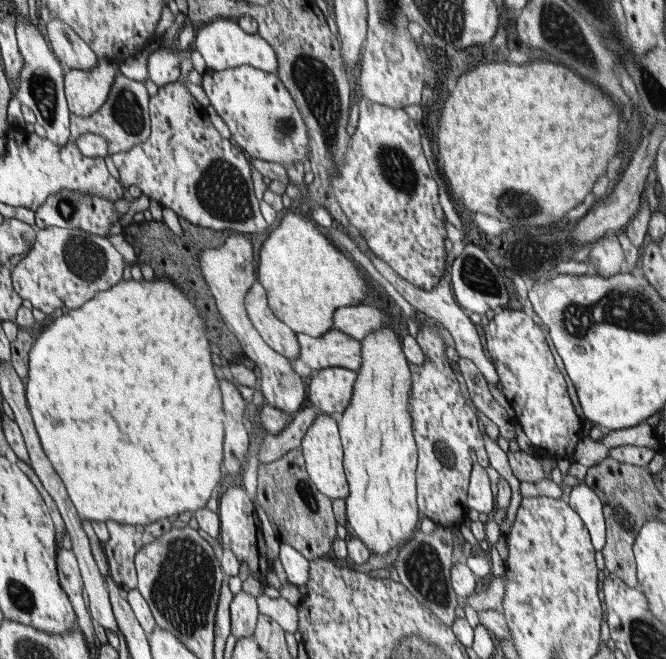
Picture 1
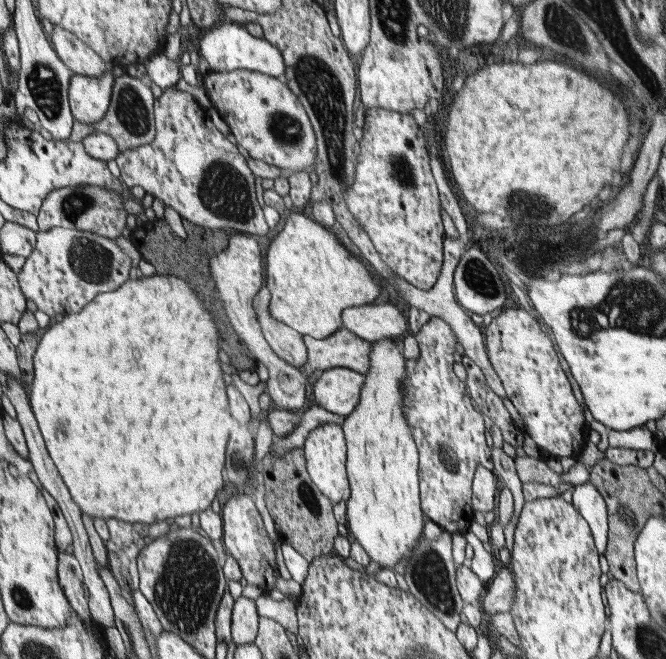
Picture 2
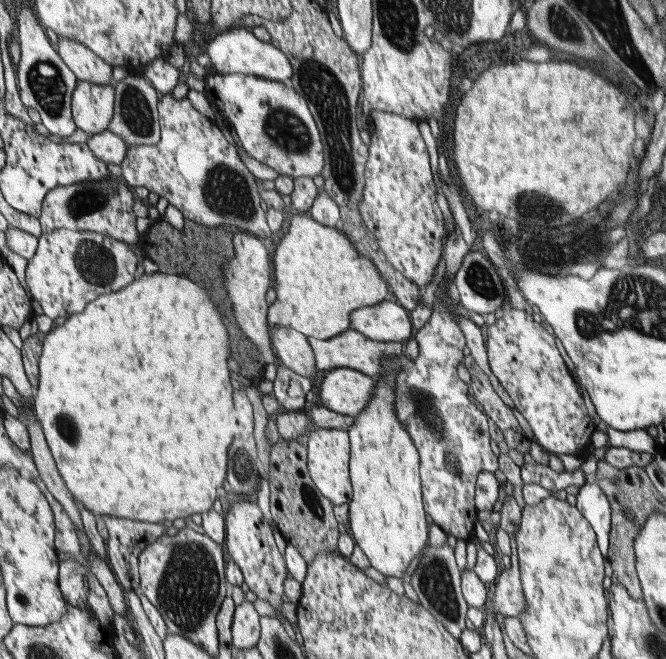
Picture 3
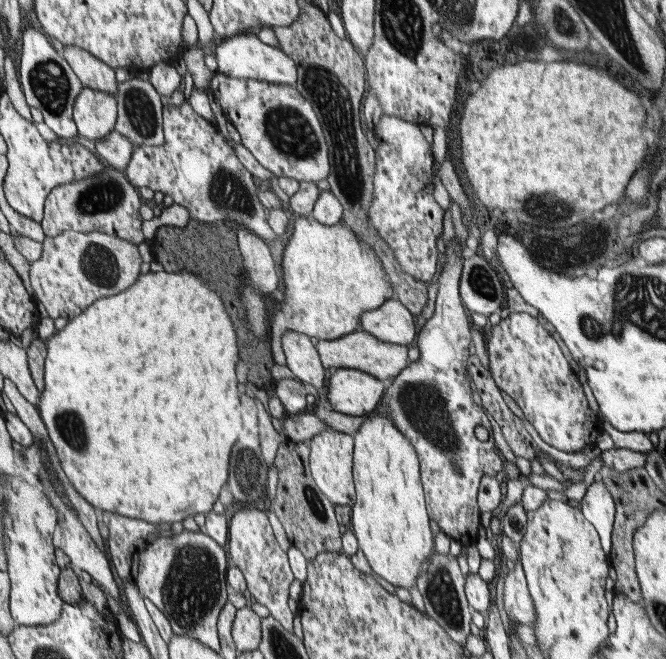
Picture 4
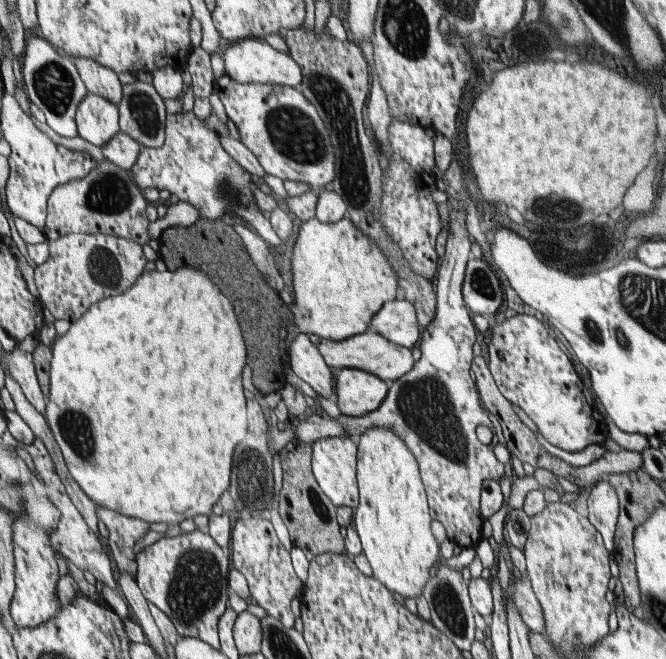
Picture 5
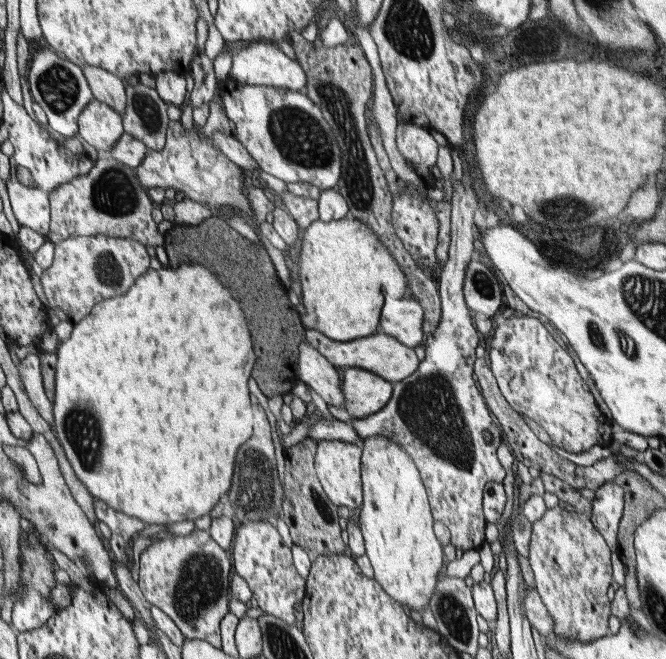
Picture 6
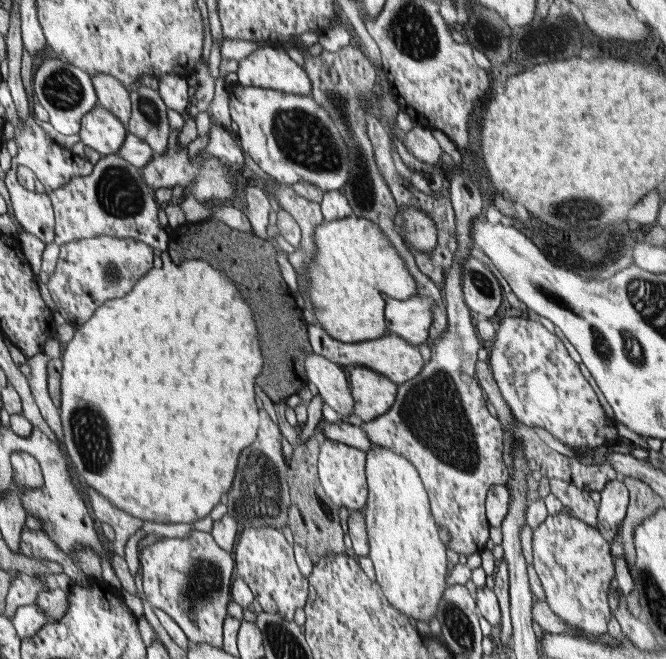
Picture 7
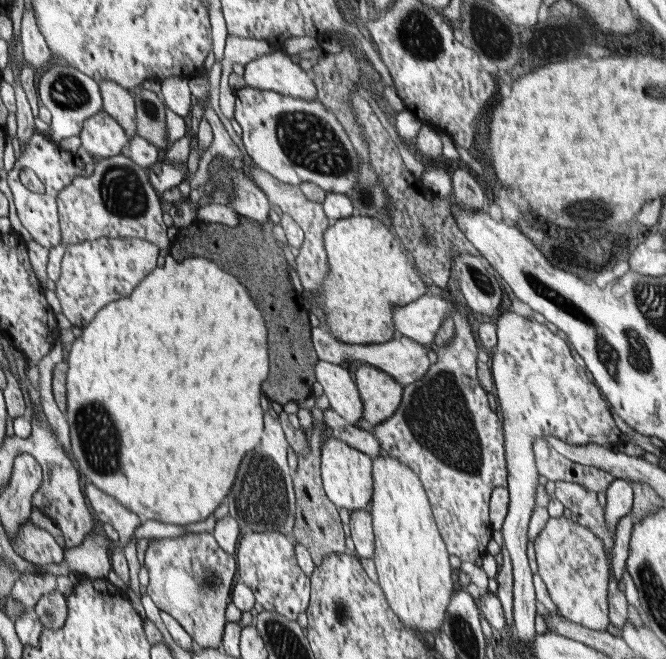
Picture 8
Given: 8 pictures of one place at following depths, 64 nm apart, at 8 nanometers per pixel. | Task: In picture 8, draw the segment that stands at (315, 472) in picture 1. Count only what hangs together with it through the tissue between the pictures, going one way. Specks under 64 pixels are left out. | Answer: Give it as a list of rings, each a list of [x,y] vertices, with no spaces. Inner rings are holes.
[[[327,436],[321,444],[321,482],[327,498],[337,508],[347,508],[351,512],[363,510],[369,498],[373,498],[373,472],[369,472],[369,456],[347,446],[345,442]]]

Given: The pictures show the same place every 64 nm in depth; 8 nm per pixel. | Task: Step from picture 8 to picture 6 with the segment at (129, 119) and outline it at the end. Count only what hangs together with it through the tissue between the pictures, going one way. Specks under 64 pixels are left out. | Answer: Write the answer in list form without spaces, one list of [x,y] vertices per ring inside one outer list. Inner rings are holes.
[[[79,64],[79,66],[91,88],[93,100],[101,100],[111,110],[123,114],[123,108],[127,102],[127,92],[125,92],[127,84],[121,84],[119,76],[107,72],[99,66],[93,66],[93,64]]]

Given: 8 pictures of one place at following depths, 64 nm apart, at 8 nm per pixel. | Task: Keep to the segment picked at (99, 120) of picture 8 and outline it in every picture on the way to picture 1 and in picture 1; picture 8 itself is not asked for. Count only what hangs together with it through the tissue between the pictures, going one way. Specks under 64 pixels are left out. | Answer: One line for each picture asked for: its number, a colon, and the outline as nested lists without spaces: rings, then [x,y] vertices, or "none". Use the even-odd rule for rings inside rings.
1: [[[95,56],[97,62],[91,70],[69,68],[63,74],[63,94],[69,114],[89,118],[107,102],[111,86],[115,84],[115,62]]]
2: [[[107,68],[101,76],[85,76],[85,74],[71,74],[67,100],[71,118],[79,124],[95,124],[107,112],[113,92],[113,74]]]
3: [[[77,80],[71,92],[71,118],[75,128],[83,134],[93,136],[105,132],[111,112],[115,110],[113,84],[95,84]]]
4: [[[83,86],[73,100],[71,116],[77,128],[77,136],[85,138],[87,142],[97,142],[99,138],[105,138],[113,132],[117,118],[117,102],[113,100],[113,94]]]
5: [[[85,92],[85,98],[79,100],[73,118],[79,138],[97,148],[119,134],[119,108],[101,96]]]
6: [[[93,98],[77,114],[77,134],[95,150],[111,150],[121,138],[121,124],[119,112]]]
7: [[[95,104],[79,122],[79,138],[83,146],[97,150],[99,154],[115,154],[123,144],[123,124],[119,116],[113,116],[99,104]]]

